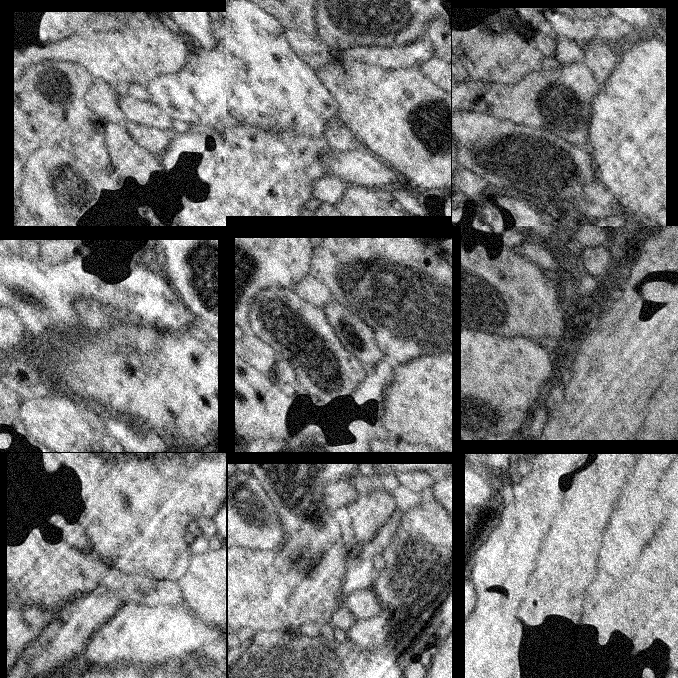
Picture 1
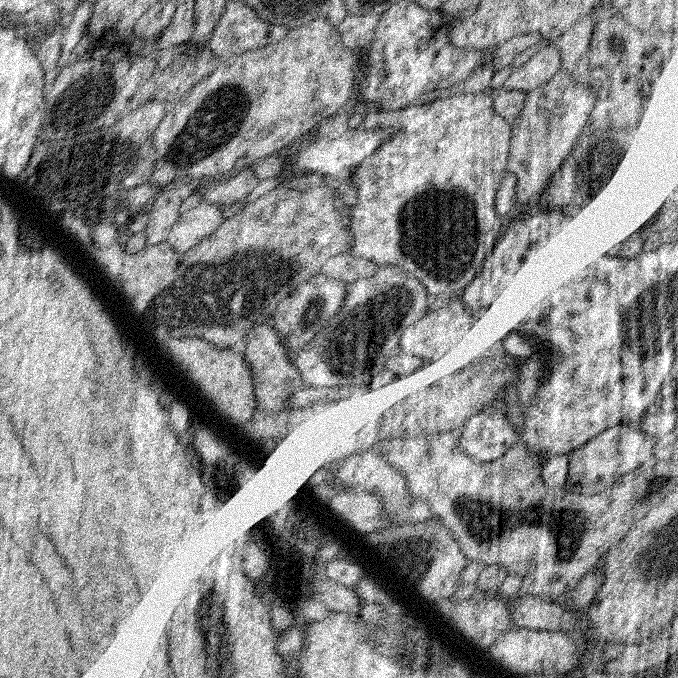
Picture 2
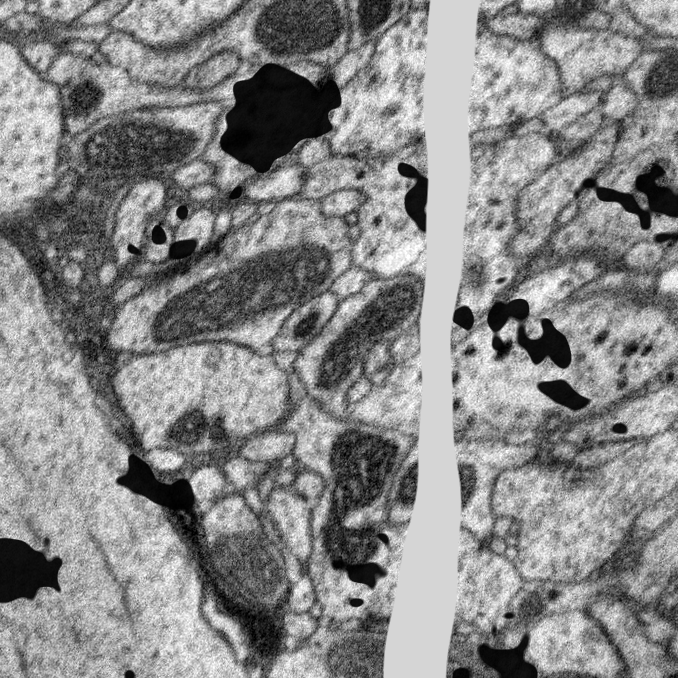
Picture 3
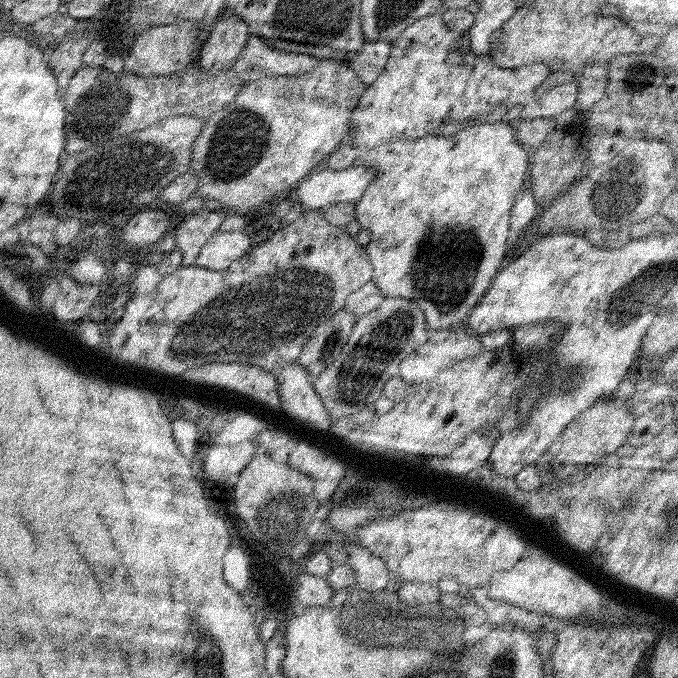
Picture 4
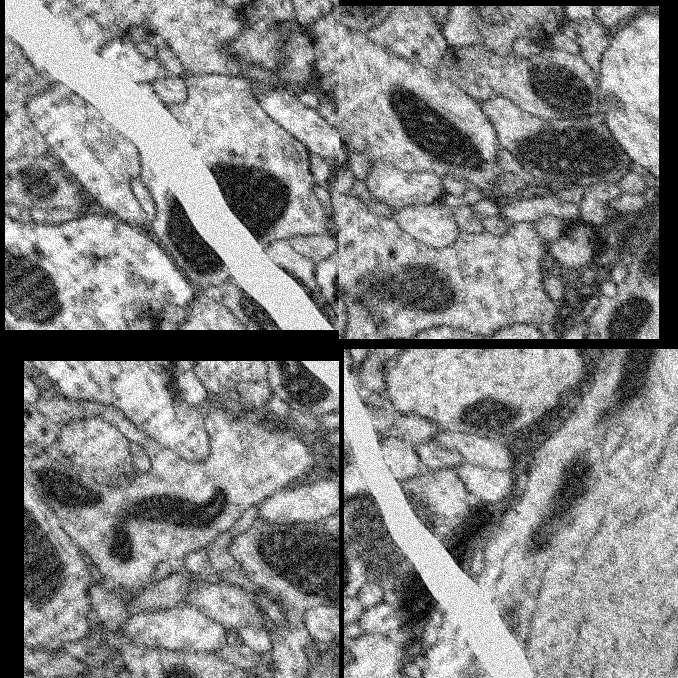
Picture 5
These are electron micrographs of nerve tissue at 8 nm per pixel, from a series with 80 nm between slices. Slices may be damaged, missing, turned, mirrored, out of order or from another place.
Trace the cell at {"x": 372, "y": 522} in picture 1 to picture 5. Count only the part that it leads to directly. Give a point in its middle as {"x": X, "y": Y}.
{"x": 395, "y": 460}

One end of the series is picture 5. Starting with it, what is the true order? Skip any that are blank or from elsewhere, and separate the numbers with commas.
5, 2, 4, 1, 3

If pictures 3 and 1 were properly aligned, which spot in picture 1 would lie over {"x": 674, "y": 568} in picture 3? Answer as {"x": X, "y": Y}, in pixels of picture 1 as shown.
{"x": 26, "y": 566}

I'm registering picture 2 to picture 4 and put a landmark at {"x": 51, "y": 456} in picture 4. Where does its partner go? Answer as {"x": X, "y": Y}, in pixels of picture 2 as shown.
{"x": 37, "y": 459}

